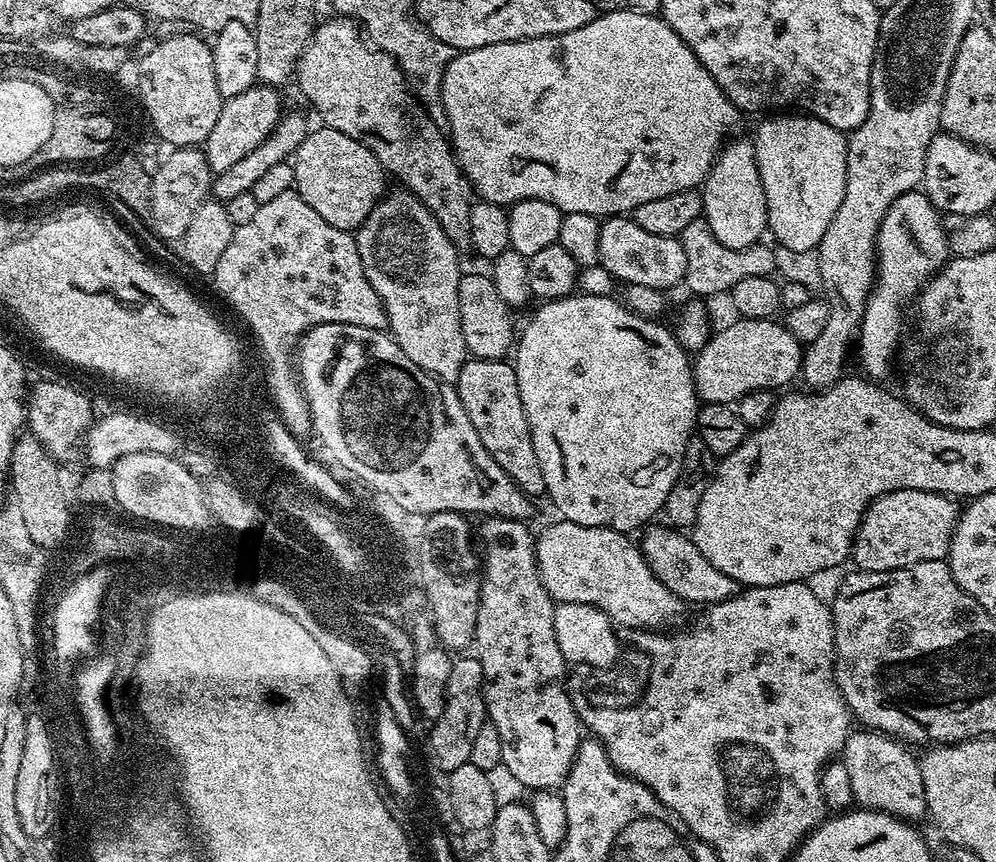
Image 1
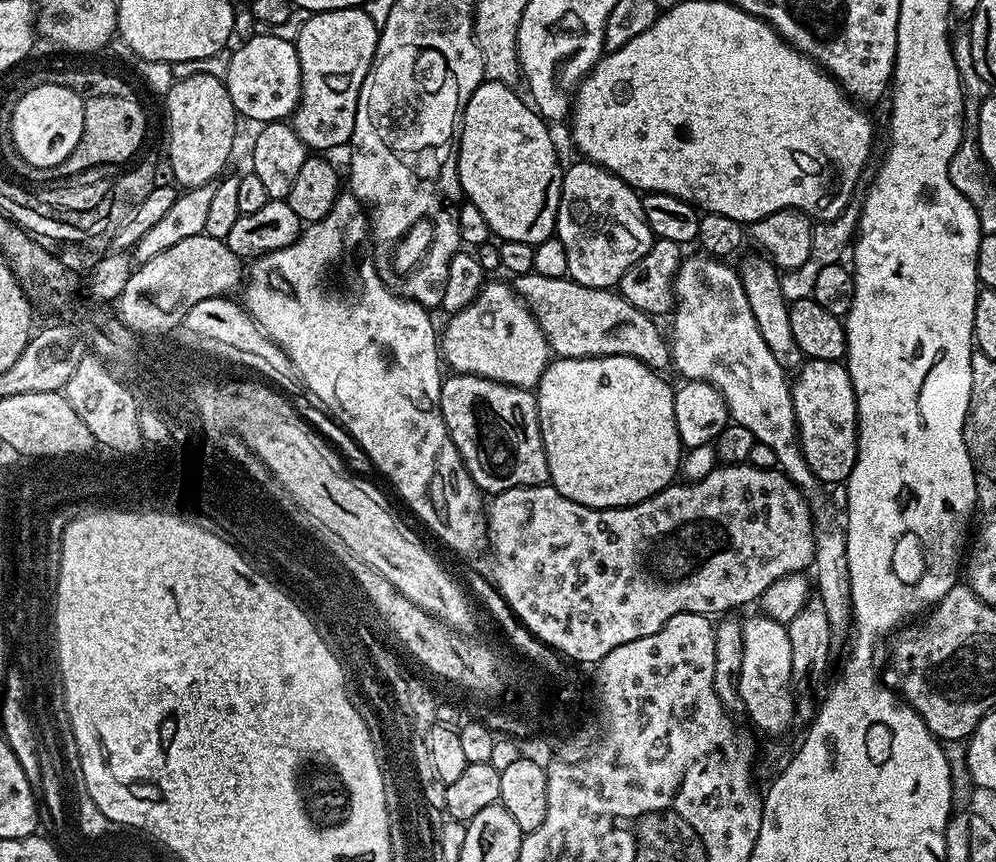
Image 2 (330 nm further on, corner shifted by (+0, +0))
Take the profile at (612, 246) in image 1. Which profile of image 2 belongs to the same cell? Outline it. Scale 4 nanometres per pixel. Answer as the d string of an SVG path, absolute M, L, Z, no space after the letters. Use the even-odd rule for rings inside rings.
M583 158L577 161L564 168L554 235L566 246L568 279L591 288L615 289L622 274L652 245L654 237L646 222L644 202L641 193L610 170Z

